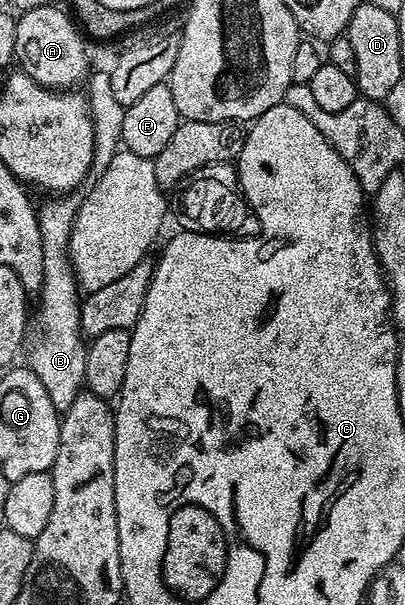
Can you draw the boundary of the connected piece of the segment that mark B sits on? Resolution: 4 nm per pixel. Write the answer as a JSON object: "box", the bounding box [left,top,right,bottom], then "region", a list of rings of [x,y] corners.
{"box":[25,195,87,411],"region":[[[55,195],[47,200],[51,201],[40,204],[37,209],[45,271],[43,285],[37,294],[39,310],[36,313],[34,310],[33,313],[33,336],[26,350],[28,353],[25,365],[34,371],[41,383],[45,383],[45,391],[49,391],[53,407],[66,411],[73,399],[77,399],[84,390],[87,358],[87,345],[81,328],[81,290],[75,280],[75,268],[71,266],[67,251],[73,223],[77,219],[80,198],[75,195]]]}

